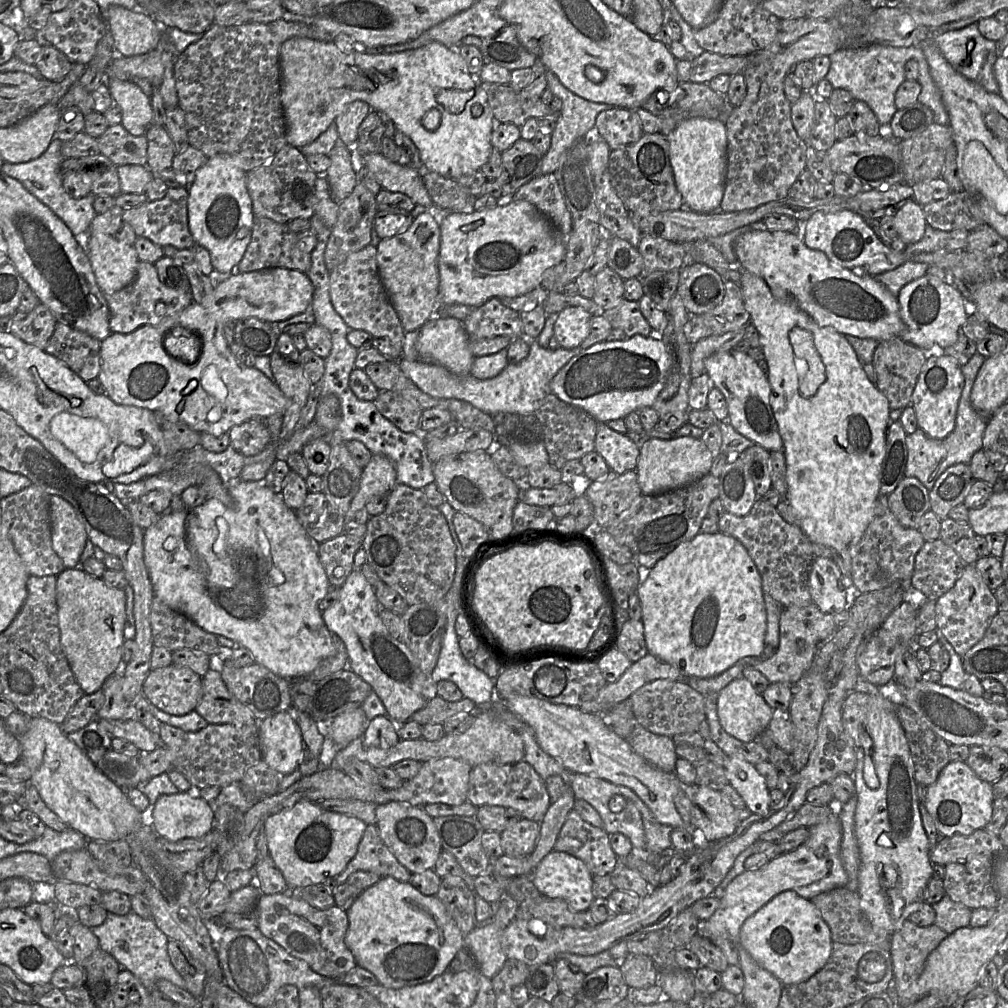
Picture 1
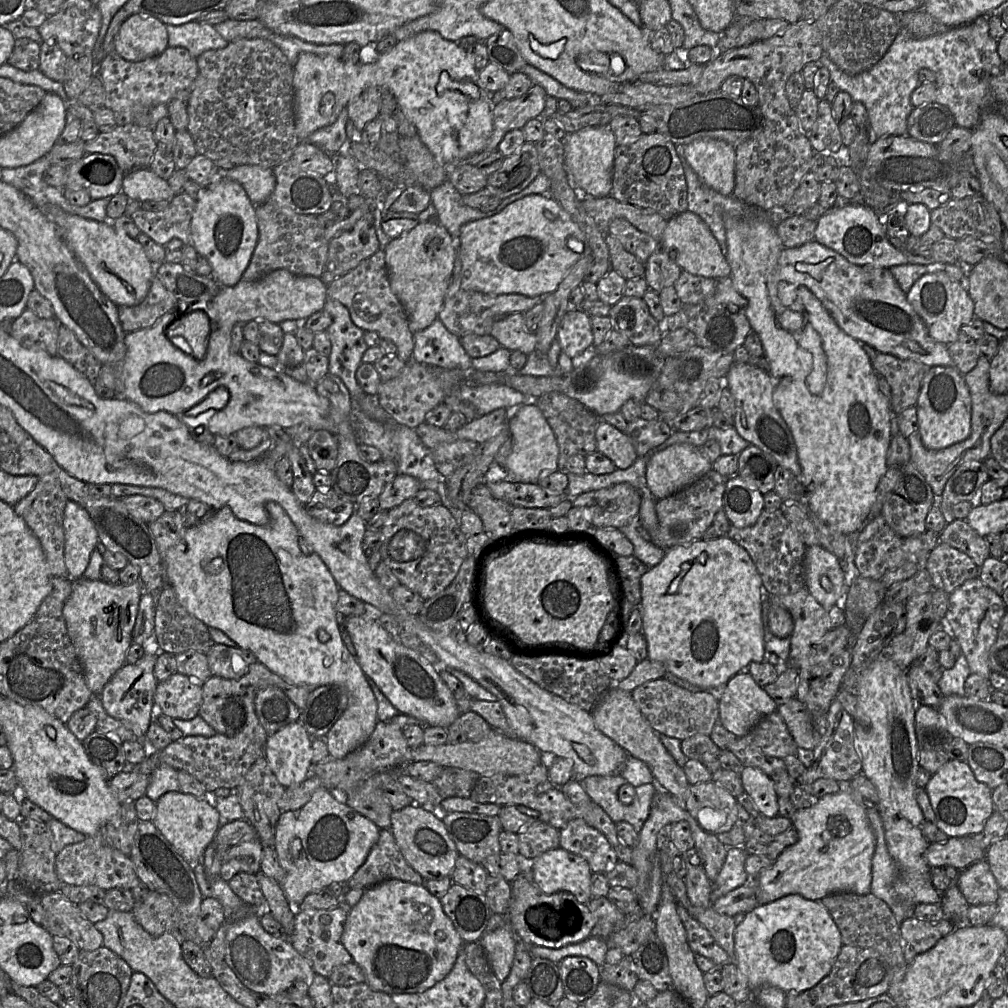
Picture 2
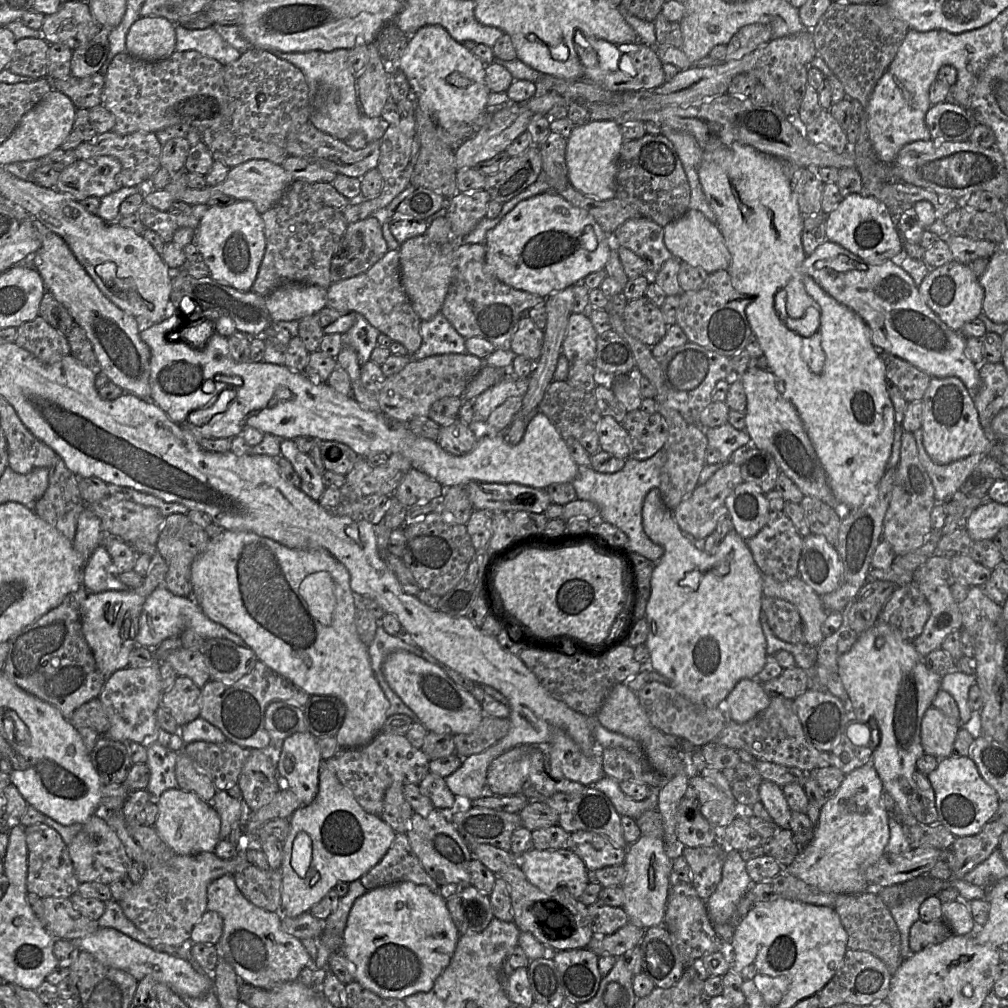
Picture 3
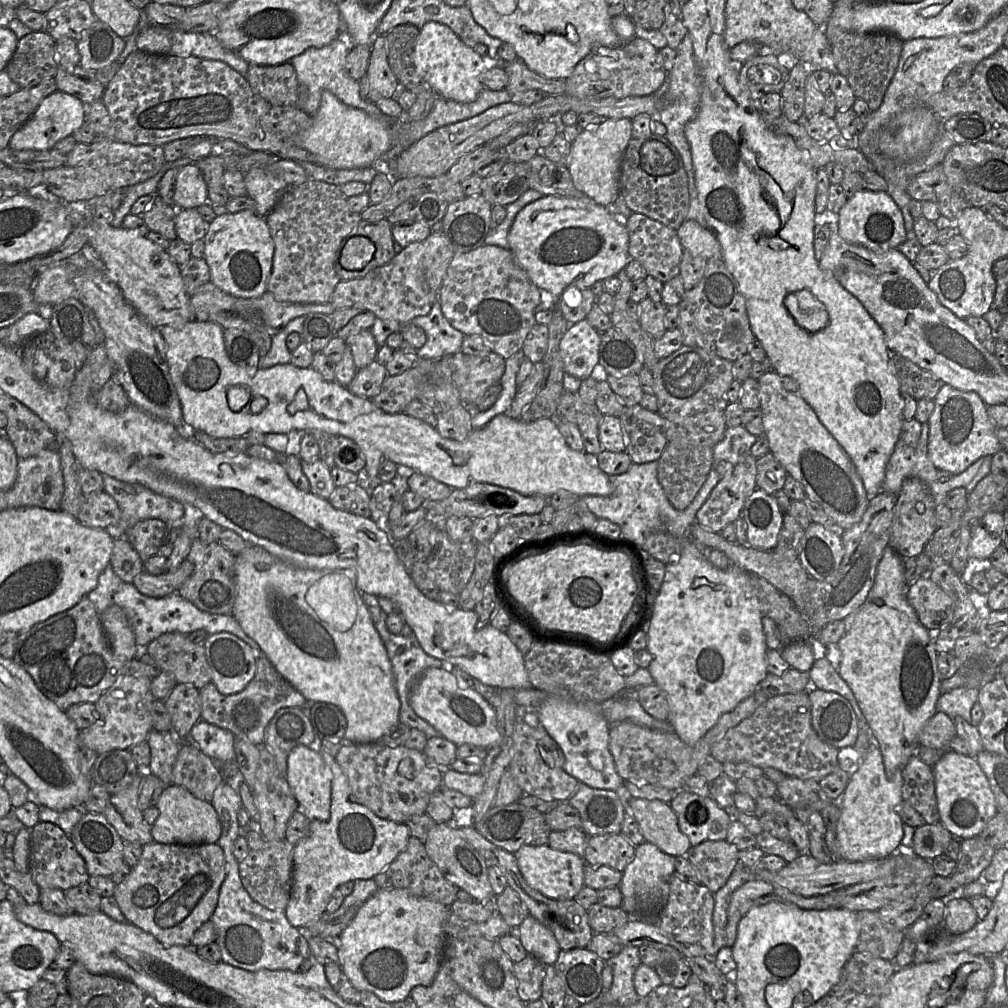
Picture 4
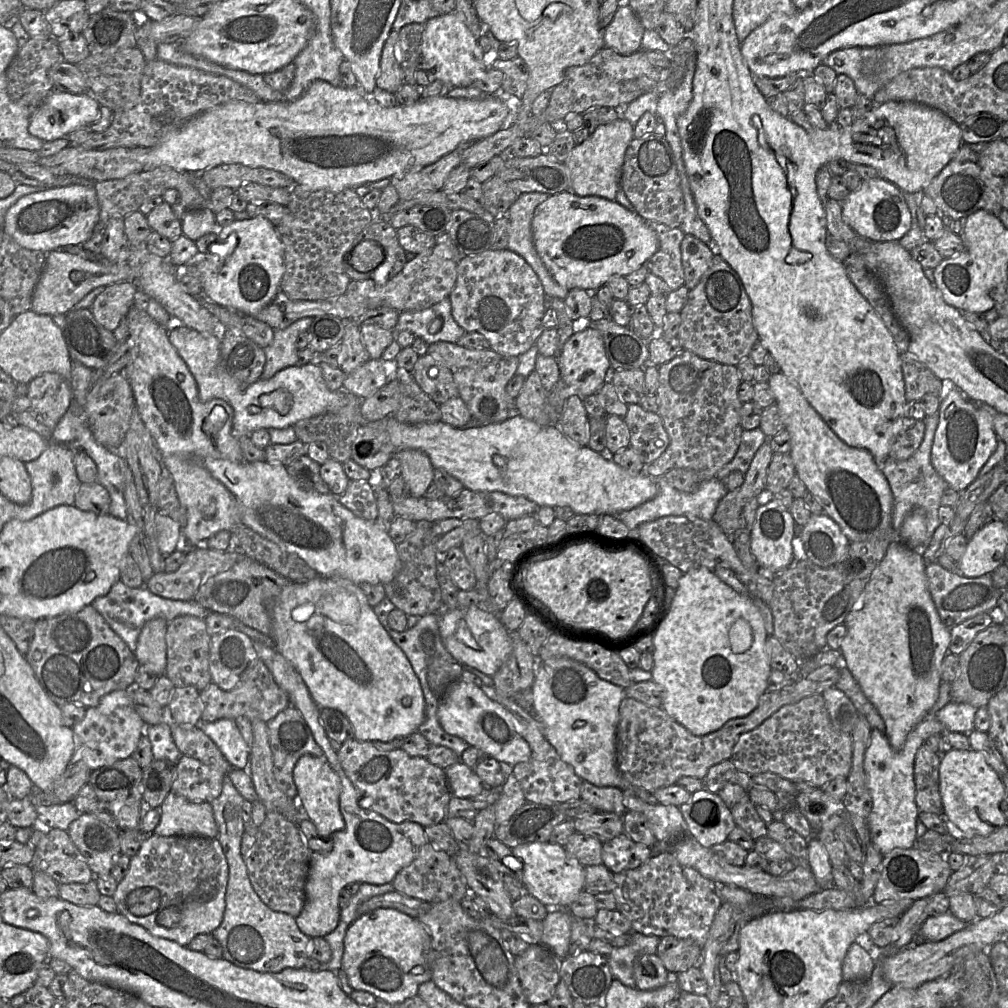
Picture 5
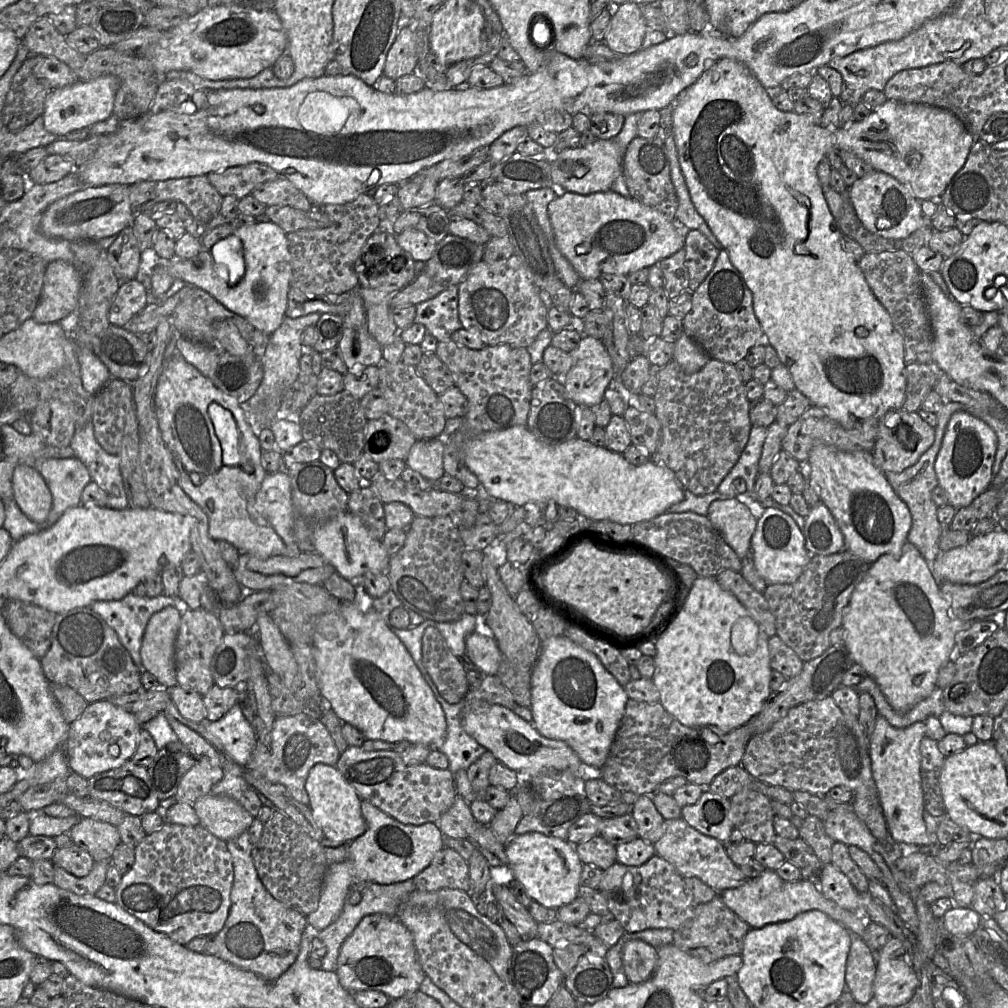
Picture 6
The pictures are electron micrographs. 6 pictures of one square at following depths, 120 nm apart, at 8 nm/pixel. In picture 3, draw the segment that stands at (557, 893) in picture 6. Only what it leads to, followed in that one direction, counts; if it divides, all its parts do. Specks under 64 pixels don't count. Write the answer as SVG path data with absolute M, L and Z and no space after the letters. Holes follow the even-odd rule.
M531 848L518 859L529 882L546 893L563 887L578 899L590 882L585 863L570 849Z

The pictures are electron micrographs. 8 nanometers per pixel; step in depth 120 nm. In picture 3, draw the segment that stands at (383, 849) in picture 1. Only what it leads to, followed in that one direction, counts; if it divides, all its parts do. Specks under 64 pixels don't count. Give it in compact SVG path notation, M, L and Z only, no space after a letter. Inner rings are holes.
M396 833L392 845L381 861L359 880L366 890L397 882L425 885L437 893L440 888L440 885L424 870L405 833Z

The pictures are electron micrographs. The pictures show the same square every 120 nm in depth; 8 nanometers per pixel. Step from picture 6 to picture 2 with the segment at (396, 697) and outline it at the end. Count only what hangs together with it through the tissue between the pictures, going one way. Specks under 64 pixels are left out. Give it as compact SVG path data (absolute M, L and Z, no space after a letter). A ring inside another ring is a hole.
M274 501L267 502L265 509L269 515L269 523L267 525L255 525L236 518L229 507L222 507L214 512L209 511L208 508L207 517L200 518L196 525L189 527L184 534L183 540L165 555L164 585L170 585L174 589L178 601L191 615L202 621L207 627L216 628L224 632L240 648L251 651L258 662L285 680L309 688L326 684L344 686L349 693L349 705L325 736L329 756L334 759L340 759L361 747L371 736L378 722L377 701L367 681L367 676L361 669L356 657L349 653L340 635L340 617L336 611L340 587L321 557L300 537L296 526L284 509Z

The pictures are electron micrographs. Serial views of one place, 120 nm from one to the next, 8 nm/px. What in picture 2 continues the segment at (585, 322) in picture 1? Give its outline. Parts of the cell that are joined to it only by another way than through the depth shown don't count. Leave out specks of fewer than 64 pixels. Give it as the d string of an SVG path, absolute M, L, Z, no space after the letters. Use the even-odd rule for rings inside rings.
M569 309L559 323L556 338L561 350L570 358L591 350L593 345L591 317L581 309Z

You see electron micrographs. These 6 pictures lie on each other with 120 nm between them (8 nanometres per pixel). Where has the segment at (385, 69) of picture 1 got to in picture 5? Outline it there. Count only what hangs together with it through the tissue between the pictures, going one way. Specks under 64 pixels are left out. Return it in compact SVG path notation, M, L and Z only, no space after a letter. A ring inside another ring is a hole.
M455 12L438 15L425 23L421 43L421 56L434 74L435 79L452 84L453 87L468 87L486 71L484 52L478 40Z

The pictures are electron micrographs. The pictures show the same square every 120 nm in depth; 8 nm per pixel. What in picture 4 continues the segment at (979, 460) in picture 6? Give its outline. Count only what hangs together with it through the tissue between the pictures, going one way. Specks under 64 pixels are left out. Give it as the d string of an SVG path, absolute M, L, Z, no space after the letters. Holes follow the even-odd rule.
M945 383L941 386L928 419L928 457L935 467L959 474L979 458L1003 449L988 418L987 407L975 392L961 391Z

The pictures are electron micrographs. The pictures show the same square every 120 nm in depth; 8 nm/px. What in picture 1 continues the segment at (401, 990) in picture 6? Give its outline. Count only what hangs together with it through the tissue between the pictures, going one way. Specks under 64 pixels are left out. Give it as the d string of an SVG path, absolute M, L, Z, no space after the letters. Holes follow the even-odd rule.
M382 877L364 890L346 912L346 946L352 952L356 964L370 971L379 984L387 988L399 989L433 980L448 970L456 954L464 948L464 935L436 895L426 896L409 882L400 882L393 877Z

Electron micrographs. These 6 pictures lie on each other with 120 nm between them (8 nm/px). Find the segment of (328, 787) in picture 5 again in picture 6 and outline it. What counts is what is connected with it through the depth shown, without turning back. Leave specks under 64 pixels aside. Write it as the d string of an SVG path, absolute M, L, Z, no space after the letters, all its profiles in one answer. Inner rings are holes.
M315 764L305 782L313 819L324 836L335 843L350 843L366 830L361 812L361 798L335 766Z

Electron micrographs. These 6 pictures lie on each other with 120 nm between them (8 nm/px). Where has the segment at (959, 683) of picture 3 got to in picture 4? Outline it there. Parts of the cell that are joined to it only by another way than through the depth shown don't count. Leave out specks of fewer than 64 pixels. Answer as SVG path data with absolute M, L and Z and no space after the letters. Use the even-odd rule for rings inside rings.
M962 686L947 693L941 693L936 711L944 712L951 718L960 716L968 723L971 722L971 709L978 701L978 690Z

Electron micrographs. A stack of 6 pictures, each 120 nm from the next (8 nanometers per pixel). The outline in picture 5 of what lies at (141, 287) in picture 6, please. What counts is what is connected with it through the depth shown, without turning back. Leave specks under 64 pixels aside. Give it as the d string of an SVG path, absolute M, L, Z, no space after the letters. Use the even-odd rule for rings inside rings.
M120 282L107 286L96 296L90 310L105 329L113 332L134 305L137 291L135 282Z

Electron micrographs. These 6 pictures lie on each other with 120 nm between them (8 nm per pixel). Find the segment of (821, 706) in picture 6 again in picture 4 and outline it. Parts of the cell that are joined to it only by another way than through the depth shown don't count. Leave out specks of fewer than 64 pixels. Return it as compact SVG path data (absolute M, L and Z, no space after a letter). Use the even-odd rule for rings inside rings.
M806 691L795 694L784 694L768 699L748 718L729 729L725 736L712 745L710 755L717 761L747 762L760 768L772 767L786 776L809 779L816 782L832 773L839 766L839 749L819 739L811 725L811 702Z

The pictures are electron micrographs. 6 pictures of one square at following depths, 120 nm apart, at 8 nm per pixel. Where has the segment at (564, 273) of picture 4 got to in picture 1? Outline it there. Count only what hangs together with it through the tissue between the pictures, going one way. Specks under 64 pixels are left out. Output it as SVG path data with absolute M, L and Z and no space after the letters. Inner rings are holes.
M513 200L504 207L472 213L450 212L440 222L439 301L478 307L491 298L521 296L540 287L545 270L561 263L565 254L566 238L528 201Z

